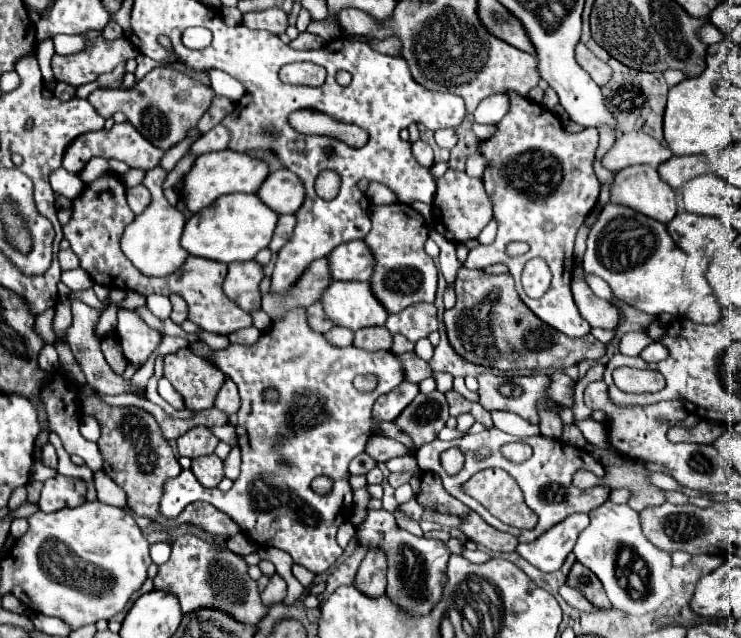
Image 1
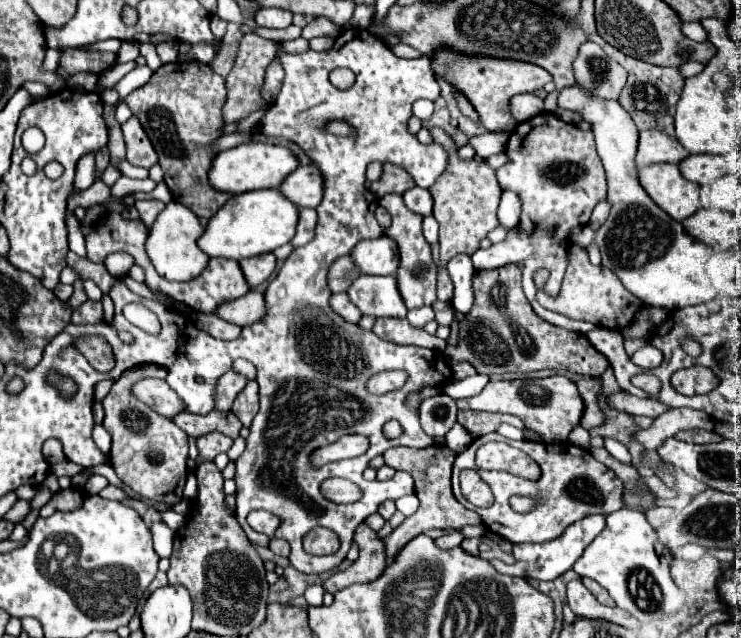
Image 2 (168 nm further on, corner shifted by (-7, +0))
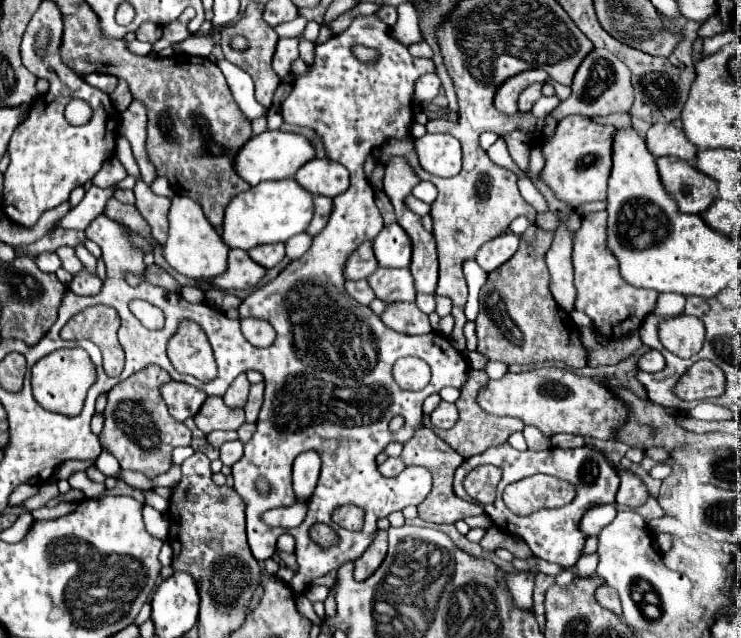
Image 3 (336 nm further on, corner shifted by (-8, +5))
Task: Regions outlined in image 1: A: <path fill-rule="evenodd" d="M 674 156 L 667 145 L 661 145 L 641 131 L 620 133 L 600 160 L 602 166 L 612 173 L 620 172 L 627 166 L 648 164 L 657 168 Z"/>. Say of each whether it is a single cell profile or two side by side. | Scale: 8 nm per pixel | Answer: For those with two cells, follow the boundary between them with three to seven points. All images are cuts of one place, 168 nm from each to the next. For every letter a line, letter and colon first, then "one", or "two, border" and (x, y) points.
A: one

